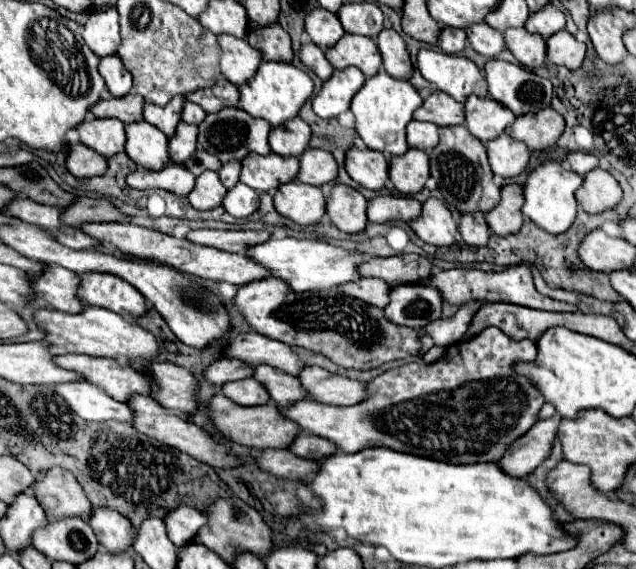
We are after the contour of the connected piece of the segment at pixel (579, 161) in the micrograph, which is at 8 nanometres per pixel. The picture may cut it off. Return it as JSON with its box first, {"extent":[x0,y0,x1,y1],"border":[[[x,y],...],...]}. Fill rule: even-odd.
{"extent":[567,151,599,175],"border":[[[573,151],[573,153],[567,153],[567,163],[573,171],[577,171],[579,175],[585,175],[587,171],[591,171],[593,167],[599,165],[599,159],[591,153],[579,153],[579,151]]]}

